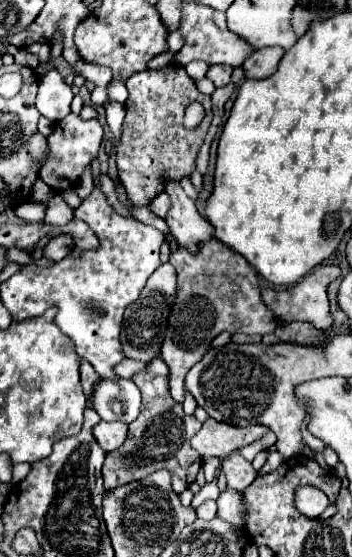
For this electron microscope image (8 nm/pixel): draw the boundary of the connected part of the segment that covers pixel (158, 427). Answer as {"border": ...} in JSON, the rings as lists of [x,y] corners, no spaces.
{"border":[[[155,358],[153,362],[149,362],[147,368],[139,372],[139,376],[133,376],[131,380],[141,390],[143,406],[137,420],[129,424],[129,434],[123,446],[115,448],[115,452],[109,452],[105,456],[105,464],[103,464],[105,492],[115,490],[127,482],[143,480],[151,472],[165,468],[173,476],[173,490],[181,494],[195,480],[201,466],[201,456],[191,448],[191,438],[199,432],[201,422],[195,416],[185,416],[183,406],[171,398],[169,384],[167,384],[169,368],[163,364],[161,358]]]}

